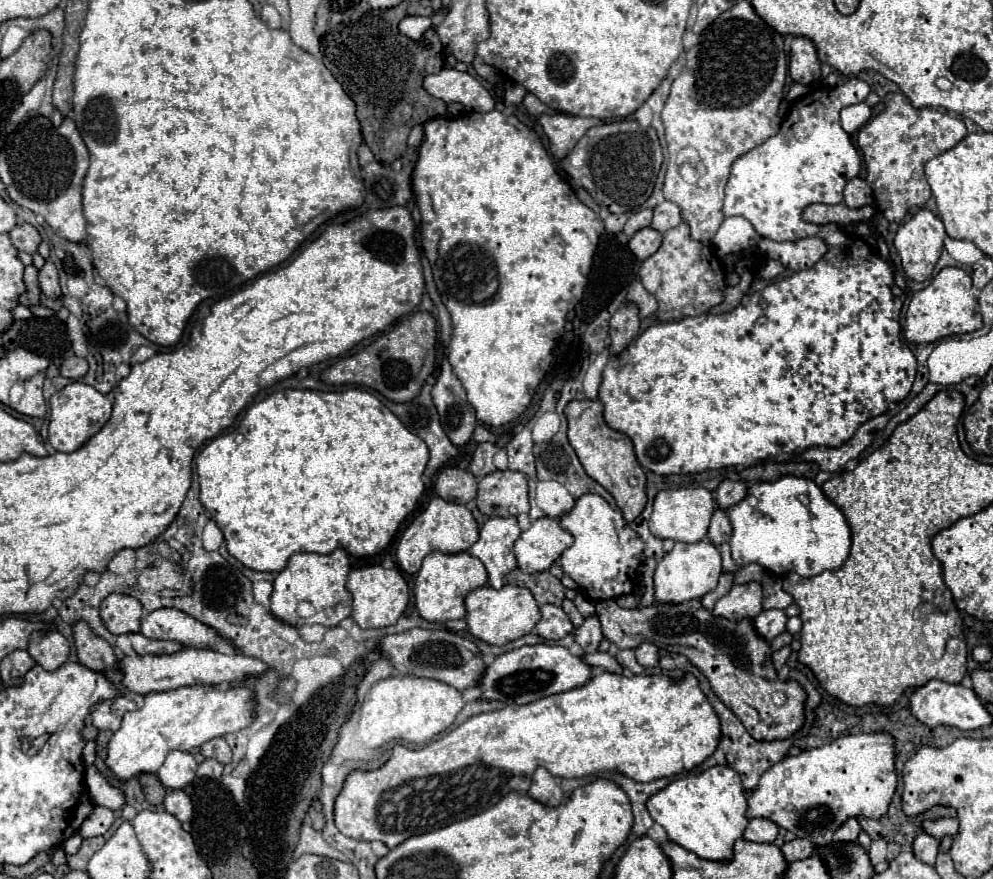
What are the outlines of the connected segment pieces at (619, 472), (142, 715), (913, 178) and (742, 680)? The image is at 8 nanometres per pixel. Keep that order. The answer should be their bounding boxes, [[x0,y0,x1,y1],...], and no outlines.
[[565,399,647,523],[105,685,253,781],[857,93,965,223],[595,601,805,739]]

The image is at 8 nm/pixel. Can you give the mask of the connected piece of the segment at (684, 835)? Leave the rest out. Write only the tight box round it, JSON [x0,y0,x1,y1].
[645,765,749,861]

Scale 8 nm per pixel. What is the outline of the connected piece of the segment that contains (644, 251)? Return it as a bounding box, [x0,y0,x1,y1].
[629,227,663,261]

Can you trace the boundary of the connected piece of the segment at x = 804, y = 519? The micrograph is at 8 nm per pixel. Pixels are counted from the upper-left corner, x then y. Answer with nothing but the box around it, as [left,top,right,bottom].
[727,475,851,577]

